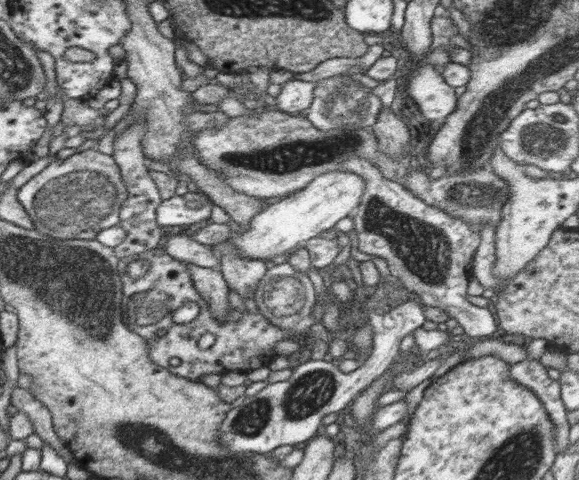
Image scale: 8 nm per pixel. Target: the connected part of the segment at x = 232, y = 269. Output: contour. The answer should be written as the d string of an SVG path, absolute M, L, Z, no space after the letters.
M226 241L214 245L212 248L220 257L221 265L219 270L227 282L229 290L238 292L244 302L250 294L254 298L258 282L268 270L265 261L248 260L248 258L242 260L238 250L234 250L234 246L226 244Z

